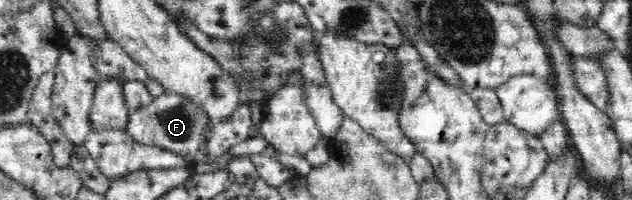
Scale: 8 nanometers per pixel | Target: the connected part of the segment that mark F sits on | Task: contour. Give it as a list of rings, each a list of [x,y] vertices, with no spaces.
[[[166,92],[153,99],[150,104],[132,110],[124,130],[136,143],[167,149],[182,156],[184,161],[192,166],[199,156],[200,146],[206,144],[209,139],[208,124],[210,118],[206,117],[206,113],[202,113],[193,102],[181,94]]]

